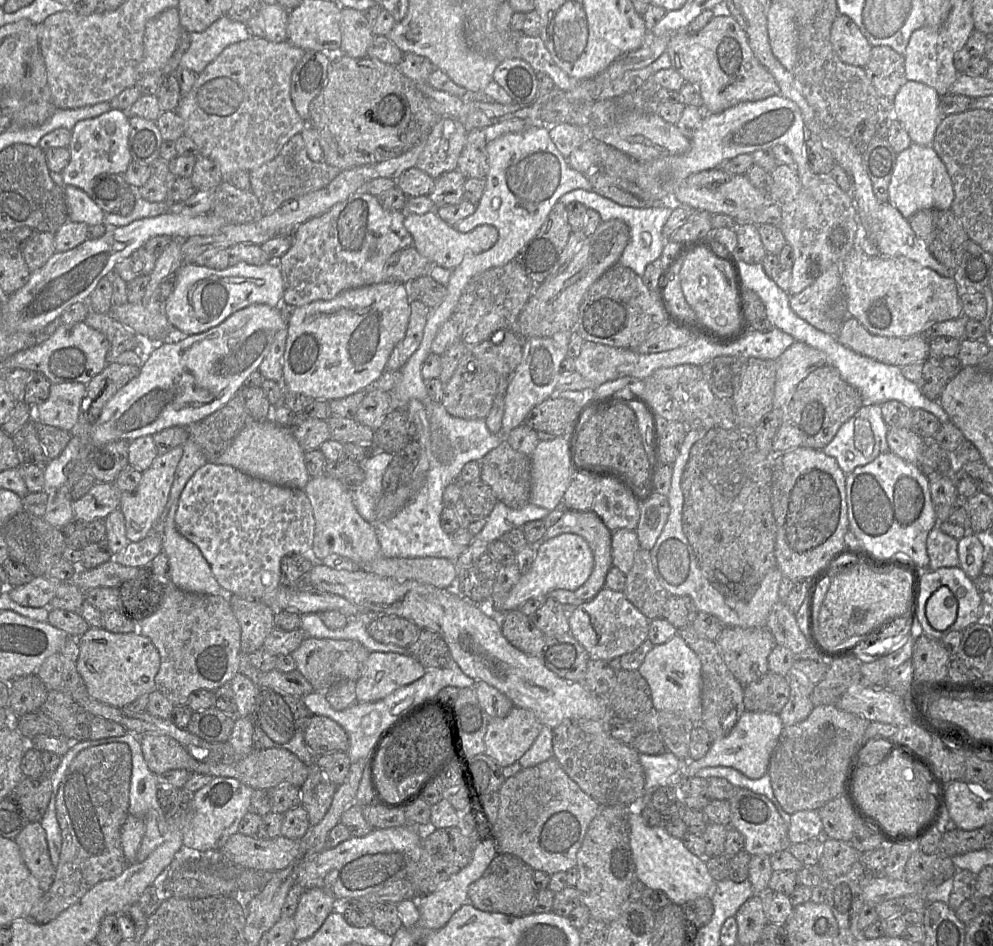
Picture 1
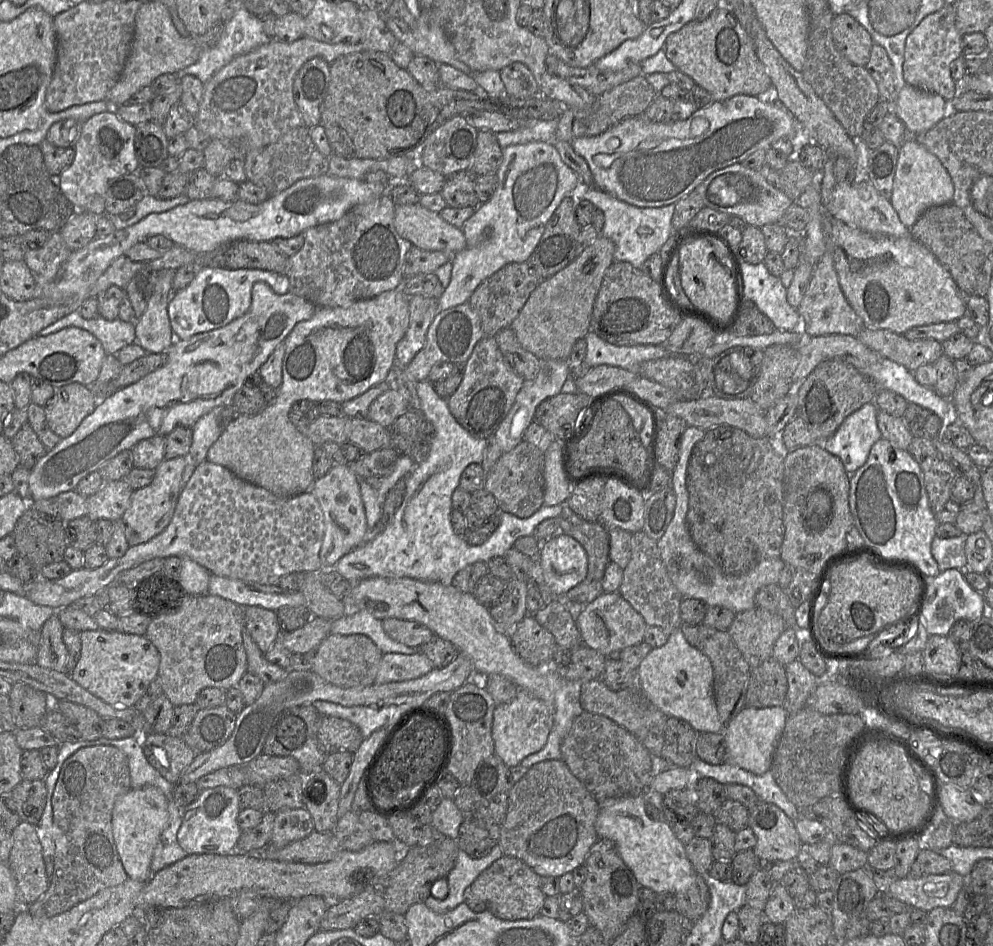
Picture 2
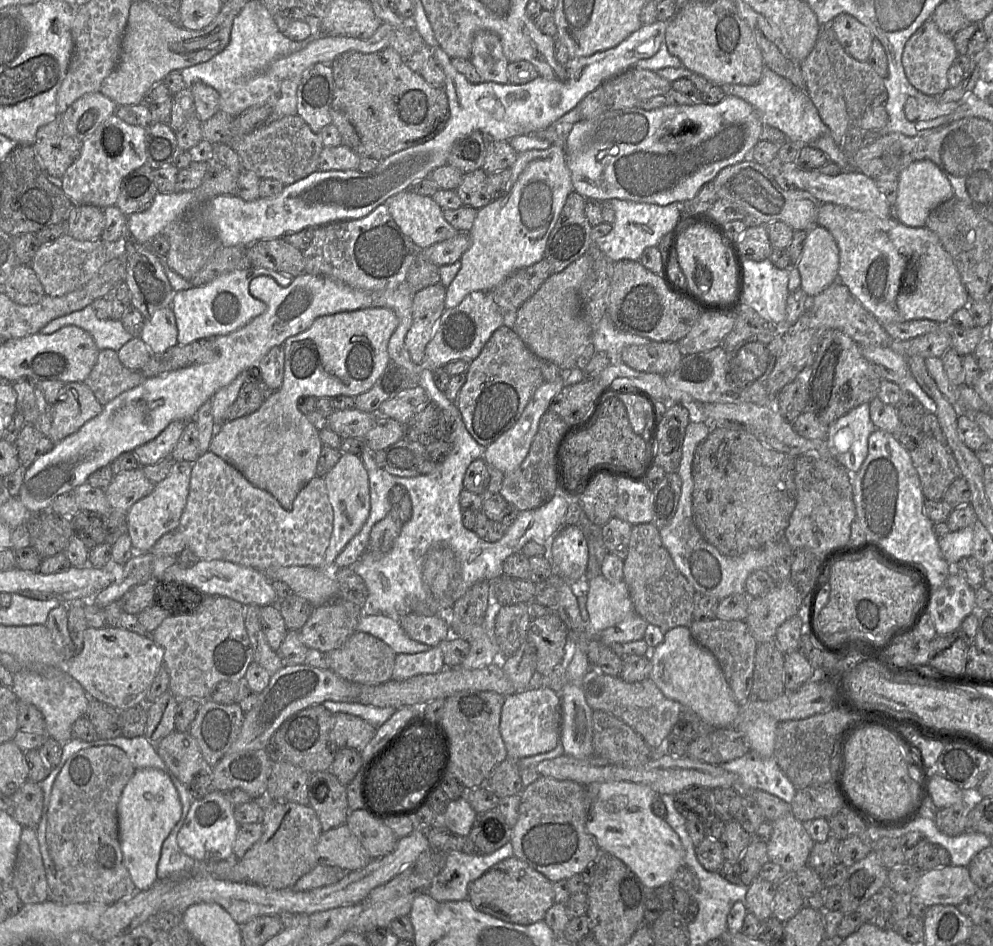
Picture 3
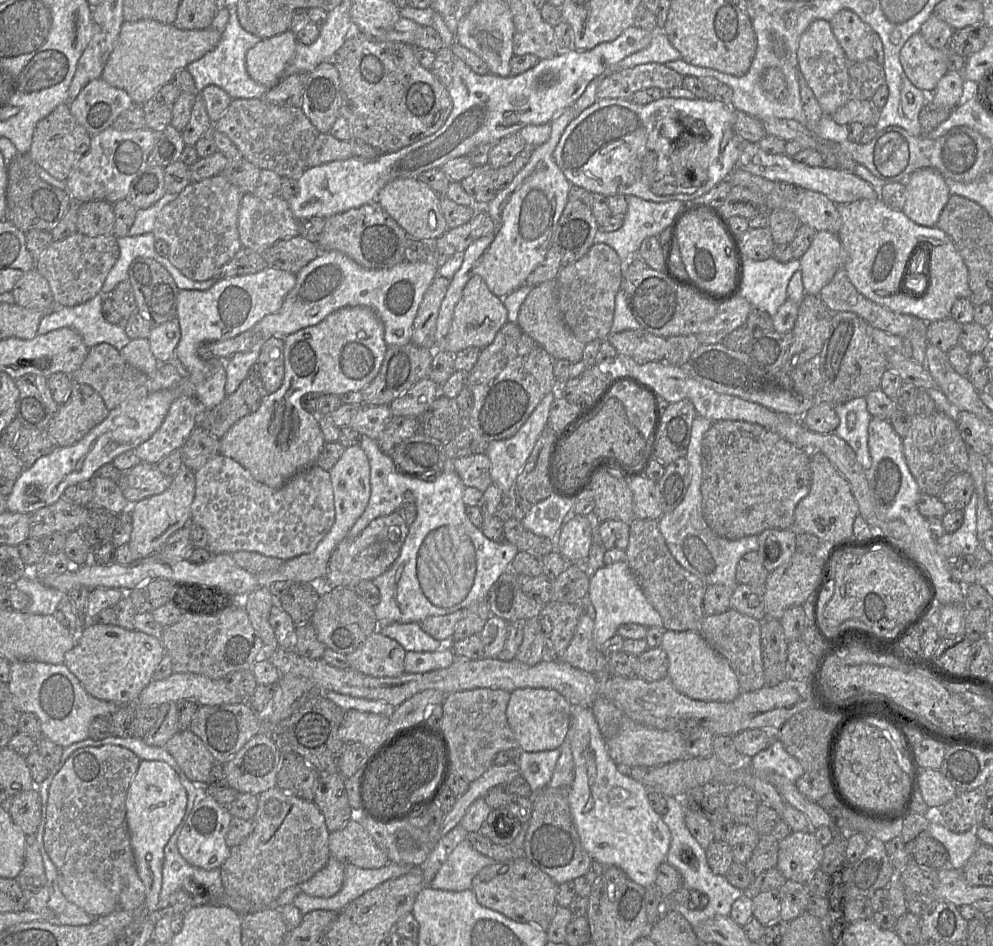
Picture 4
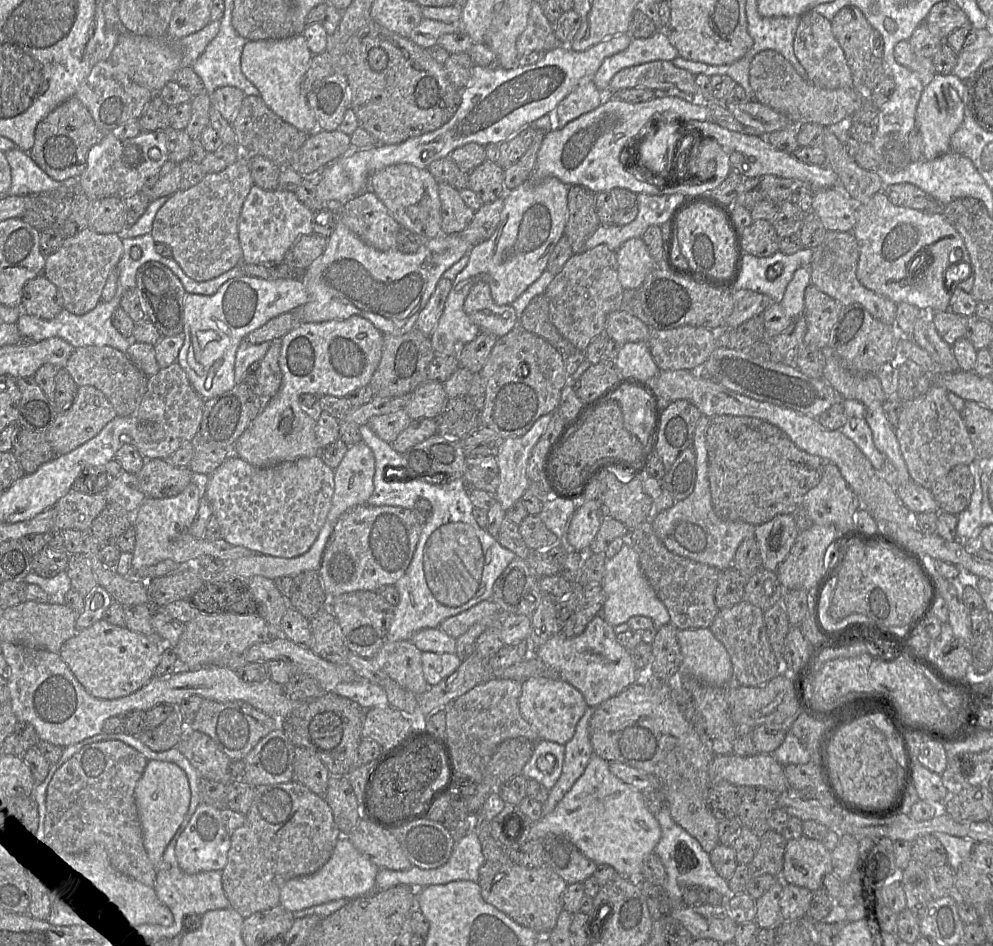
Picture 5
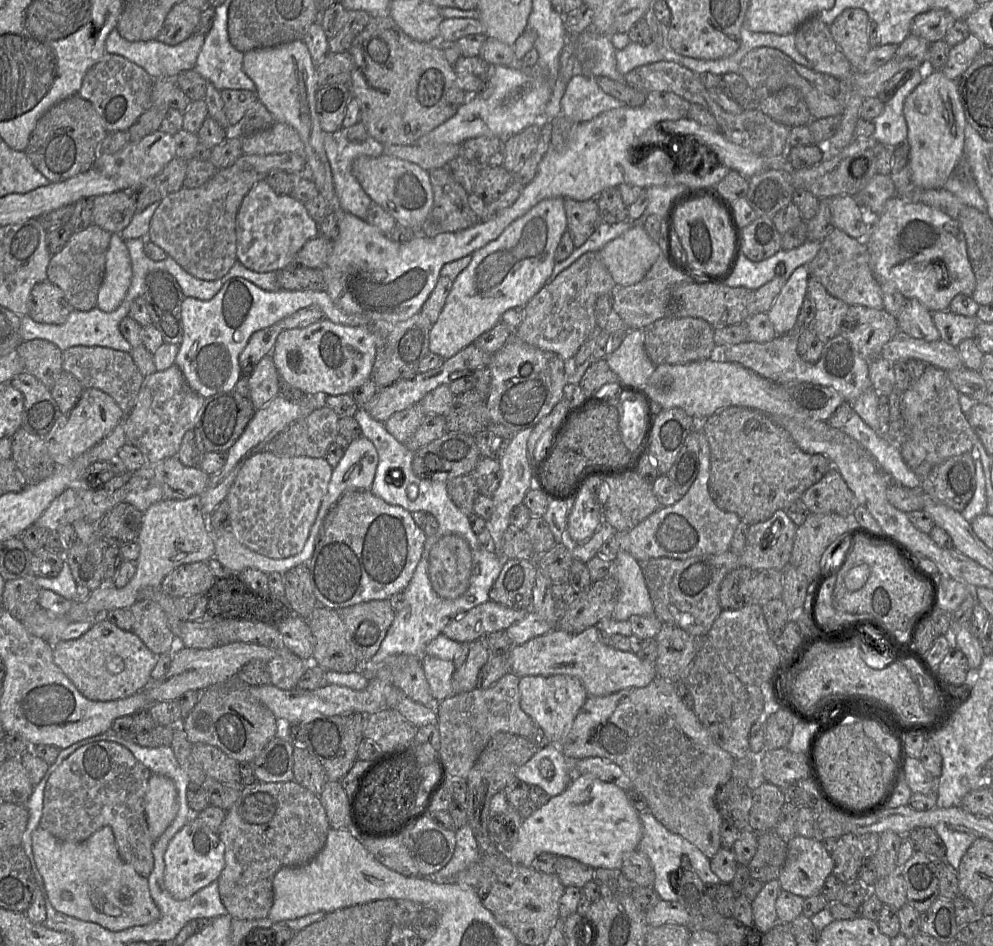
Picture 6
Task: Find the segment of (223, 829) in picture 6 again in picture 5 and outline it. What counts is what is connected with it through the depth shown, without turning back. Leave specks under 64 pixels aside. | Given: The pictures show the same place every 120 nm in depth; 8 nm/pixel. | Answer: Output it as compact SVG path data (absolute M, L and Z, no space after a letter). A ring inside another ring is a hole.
M290 781L255 787L244 824L230 835L227 862L222 870L222 887L230 907L245 919L256 912L279 905L282 886L293 878L317 872L330 859L340 836L332 810L325 799L304 785Z

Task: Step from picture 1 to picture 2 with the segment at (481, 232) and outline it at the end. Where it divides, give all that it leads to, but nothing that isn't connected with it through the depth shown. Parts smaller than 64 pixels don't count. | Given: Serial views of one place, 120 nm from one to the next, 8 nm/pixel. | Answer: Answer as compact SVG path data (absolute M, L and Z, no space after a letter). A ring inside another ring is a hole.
M419 203L396 205L394 224L399 235L414 247L456 254L466 247L461 228L446 222L439 213Z

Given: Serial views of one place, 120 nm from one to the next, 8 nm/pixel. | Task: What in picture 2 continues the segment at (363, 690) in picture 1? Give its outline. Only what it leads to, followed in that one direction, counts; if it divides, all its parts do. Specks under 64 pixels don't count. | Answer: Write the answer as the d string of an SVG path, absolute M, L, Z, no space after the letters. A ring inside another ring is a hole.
M420 651L411 655L386 653L382 656L374 683L379 685L411 680L424 676L433 669L432 662Z

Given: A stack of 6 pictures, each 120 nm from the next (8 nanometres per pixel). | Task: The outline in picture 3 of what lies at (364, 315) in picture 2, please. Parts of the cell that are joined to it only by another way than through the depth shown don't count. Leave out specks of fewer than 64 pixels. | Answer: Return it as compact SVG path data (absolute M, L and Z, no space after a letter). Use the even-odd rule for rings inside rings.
M369 307L318 317L306 330L288 337L284 347L284 376L281 387L255 412L225 421L212 437L209 451L235 467L253 486L269 492L285 510L291 510L301 489L315 476L322 449L319 430L297 408L301 396L315 398L357 397L367 392L390 362L388 342L398 326L393 310Z

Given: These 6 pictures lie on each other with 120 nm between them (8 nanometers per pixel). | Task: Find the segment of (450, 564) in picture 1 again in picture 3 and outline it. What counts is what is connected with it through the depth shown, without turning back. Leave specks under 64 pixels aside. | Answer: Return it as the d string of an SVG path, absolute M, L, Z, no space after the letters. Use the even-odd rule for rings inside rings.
M342 453L336 465L323 478L333 509L333 532L320 569L332 571L337 556L367 520L370 511L369 480L361 457L350 453Z

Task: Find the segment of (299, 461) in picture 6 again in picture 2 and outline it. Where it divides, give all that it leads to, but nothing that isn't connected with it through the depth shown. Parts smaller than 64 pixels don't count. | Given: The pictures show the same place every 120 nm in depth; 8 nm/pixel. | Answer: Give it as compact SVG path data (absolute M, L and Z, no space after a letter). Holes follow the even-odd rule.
M205 460L194 470L185 484L169 525L149 541L130 546L120 558L109 558L95 569L74 569L61 579L38 578L26 584L25 596L38 605L50 606L56 611L69 607L74 601L95 596L116 582L117 576L130 568L154 558L187 557L209 570L211 574L255 582L264 585L278 585L279 580L290 573L318 573L322 569L320 550L324 539L325 522L321 506L311 491L280 497L236 476L224 466Z

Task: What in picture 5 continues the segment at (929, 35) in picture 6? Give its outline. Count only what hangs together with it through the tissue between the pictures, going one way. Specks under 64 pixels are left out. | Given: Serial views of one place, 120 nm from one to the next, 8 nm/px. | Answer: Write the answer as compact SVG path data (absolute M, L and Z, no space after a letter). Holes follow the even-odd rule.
M940 1L932 6L924 23L933 34L944 40L968 22L967 15L955 2Z

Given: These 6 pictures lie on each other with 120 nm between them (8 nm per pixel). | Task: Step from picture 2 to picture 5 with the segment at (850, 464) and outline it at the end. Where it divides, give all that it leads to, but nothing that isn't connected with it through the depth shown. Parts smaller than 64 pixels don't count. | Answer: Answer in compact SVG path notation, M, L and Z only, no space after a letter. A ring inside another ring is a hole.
M851 399L842 400L842 404L846 422L841 432L855 443L876 471L884 472L886 459L874 445L872 431L865 419L866 407L861 402Z

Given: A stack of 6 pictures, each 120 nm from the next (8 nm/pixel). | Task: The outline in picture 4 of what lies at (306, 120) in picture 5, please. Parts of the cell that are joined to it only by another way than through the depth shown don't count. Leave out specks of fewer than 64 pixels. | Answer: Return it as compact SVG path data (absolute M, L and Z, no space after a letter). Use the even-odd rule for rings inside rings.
M288 30L280 35L262 39L246 54L246 69L257 83L273 87L295 54L298 41L296 33Z

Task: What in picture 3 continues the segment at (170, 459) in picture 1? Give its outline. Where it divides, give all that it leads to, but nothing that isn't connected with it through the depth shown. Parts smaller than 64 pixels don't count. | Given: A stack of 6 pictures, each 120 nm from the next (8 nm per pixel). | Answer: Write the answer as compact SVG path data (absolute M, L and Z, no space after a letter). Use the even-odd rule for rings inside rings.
M187 461L172 462L169 475L155 484L149 495L137 501L127 511L128 535L135 553L149 552L162 536L179 526L189 495L192 465Z

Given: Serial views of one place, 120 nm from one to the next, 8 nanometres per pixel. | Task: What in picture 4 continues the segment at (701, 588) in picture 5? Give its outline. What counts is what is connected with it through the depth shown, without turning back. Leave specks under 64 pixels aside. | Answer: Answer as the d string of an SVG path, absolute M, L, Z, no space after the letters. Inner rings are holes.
M634 518L629 523L626 562L645 598L660 614L665 630L700 631L707 585L675 560L660 533L658 520Z

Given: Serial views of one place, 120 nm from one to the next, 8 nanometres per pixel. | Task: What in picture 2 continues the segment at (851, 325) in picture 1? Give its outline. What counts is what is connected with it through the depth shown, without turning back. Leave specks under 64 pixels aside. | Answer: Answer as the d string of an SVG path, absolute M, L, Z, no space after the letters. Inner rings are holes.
M863 328L857 338L882 357L903 365L914 372L920 366L935 363L943 355L942 343L933 339L909 340L902 334L884 329Z

